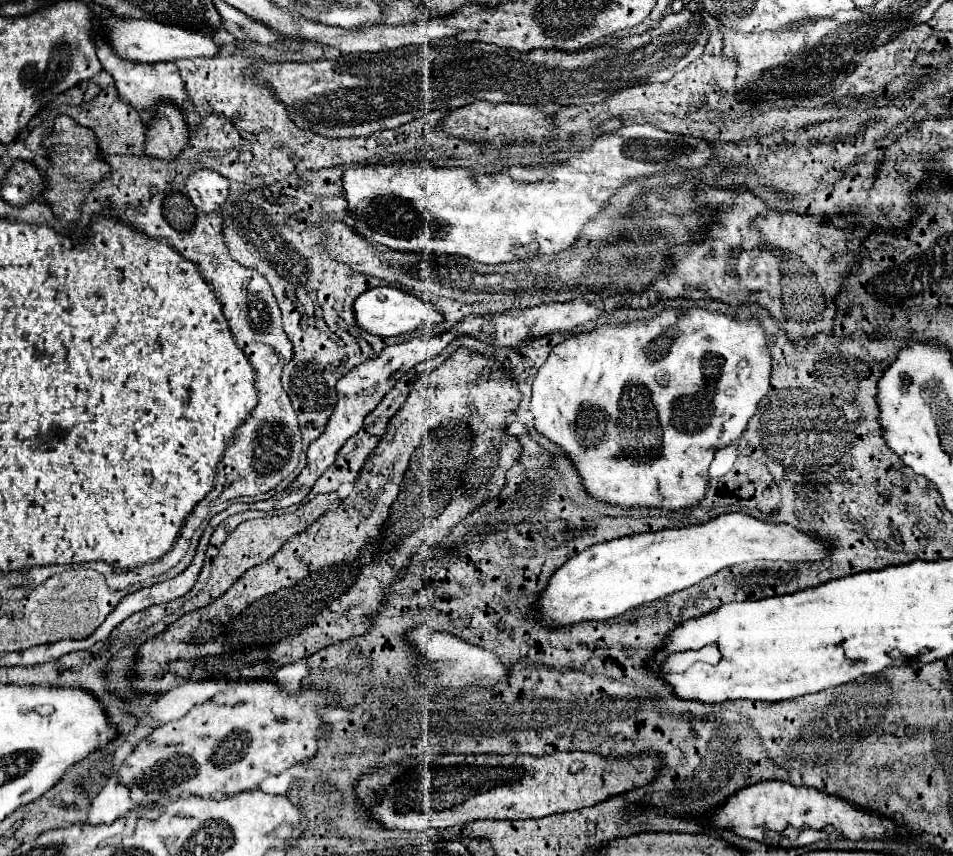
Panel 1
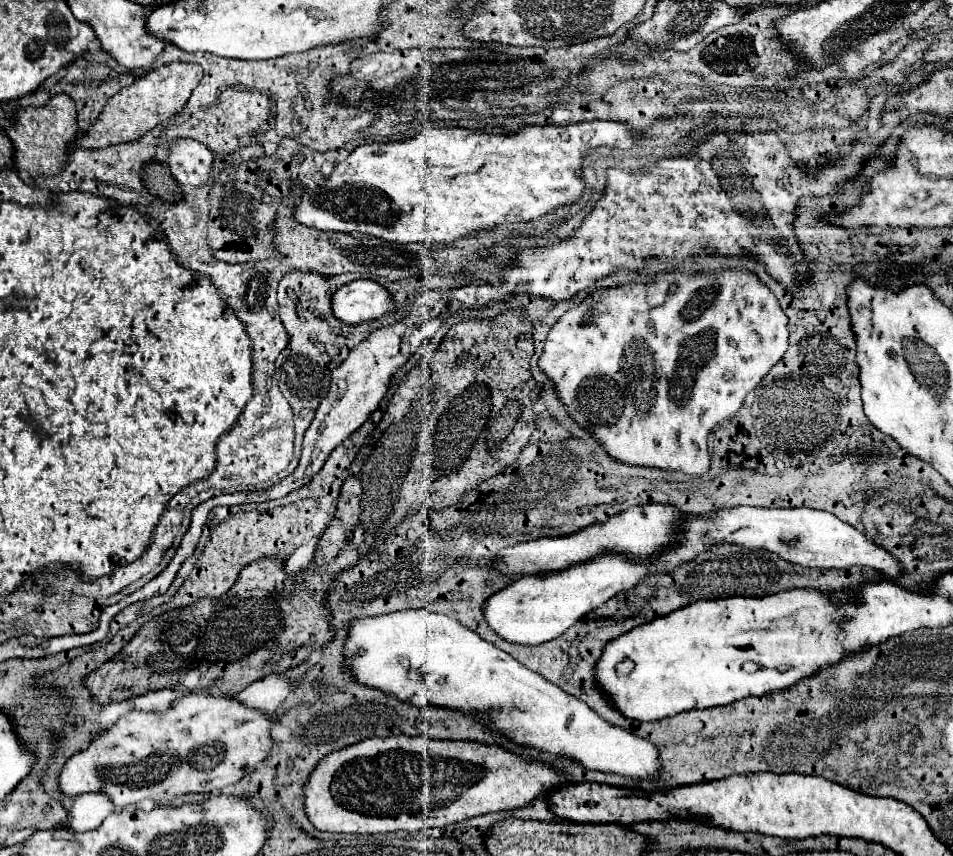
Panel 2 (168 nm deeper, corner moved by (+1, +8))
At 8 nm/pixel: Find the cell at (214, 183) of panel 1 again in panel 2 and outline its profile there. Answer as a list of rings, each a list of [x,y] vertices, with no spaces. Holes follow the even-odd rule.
[[[179,138],[177,142],[171,144],[167,164],[177,182],[203,186],[211,174],[213,152],[197,140]]]

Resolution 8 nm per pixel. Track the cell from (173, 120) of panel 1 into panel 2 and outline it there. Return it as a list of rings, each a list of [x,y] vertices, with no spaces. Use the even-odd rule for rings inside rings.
[[[171,62],[167,66],[149,70],[145,76],[139,76],[131,86],[125,86],[121,92],[117,92],[117,96],[113,96],[105,104],[101,116],[97,116],[93,128],[89,128],[89,132],[79,134],[73,146],[91,150],[91,148],[105,148],[111,144],[137,140],[141,132],[145,134],[147,130],[155,128],[157,122],[163,122],[173,114],[181,112],[201,78],[203,78],[203,68],[191,62]]]

